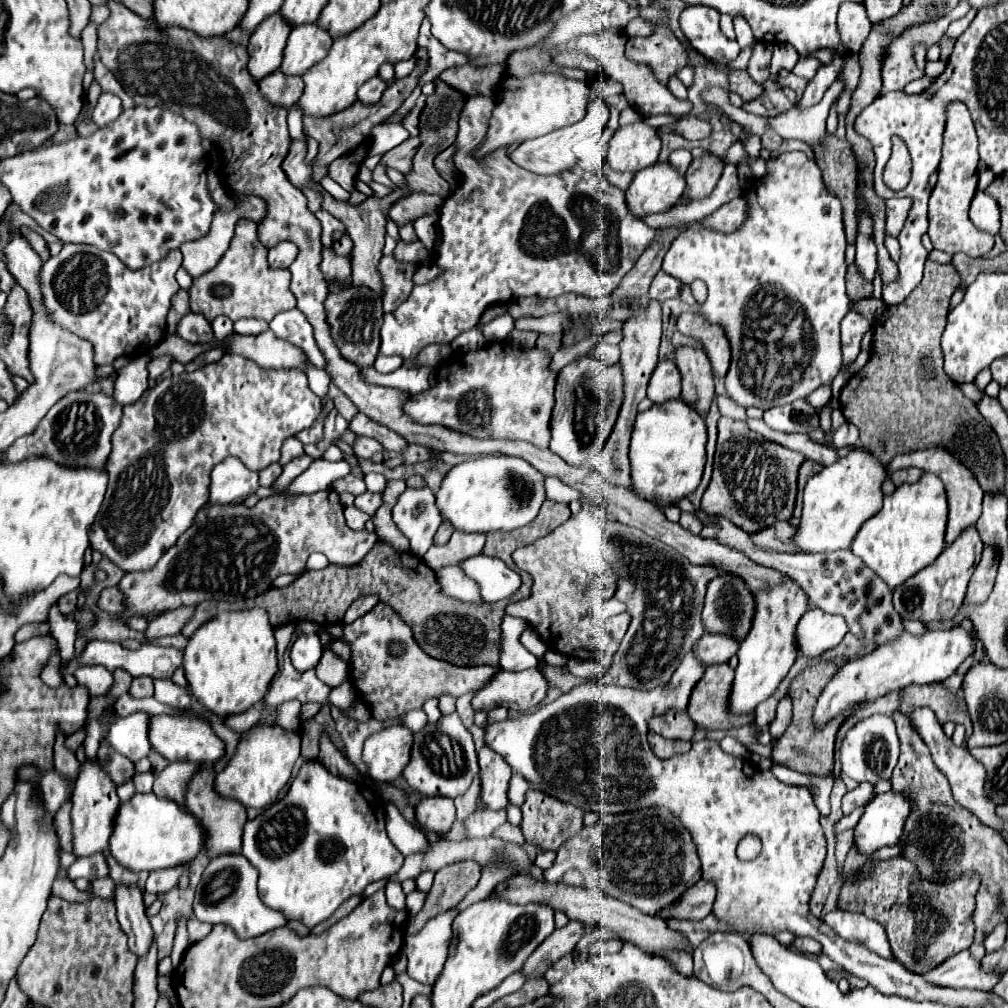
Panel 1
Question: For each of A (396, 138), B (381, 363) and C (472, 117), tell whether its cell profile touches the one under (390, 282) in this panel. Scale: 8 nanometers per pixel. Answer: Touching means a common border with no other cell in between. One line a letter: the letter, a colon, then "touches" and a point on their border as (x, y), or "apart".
A: apart
B: apart
C: touches (401, 303)

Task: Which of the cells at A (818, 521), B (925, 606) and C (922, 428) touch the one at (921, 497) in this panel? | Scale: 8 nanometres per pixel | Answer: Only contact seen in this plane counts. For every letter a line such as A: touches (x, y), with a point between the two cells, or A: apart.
A: touches (866, 520)
B: touches (920, 570)
C: apart

